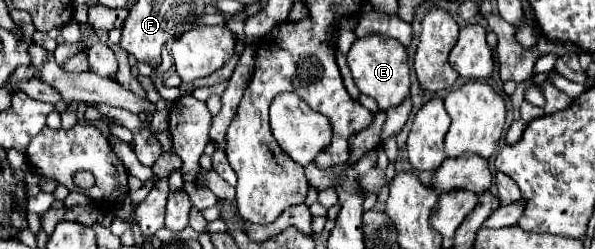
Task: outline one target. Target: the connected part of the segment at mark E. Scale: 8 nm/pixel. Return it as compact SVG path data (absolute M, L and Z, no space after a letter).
M365 36L353 42L347 62L353 74L353 80L357 88L365 94L371 96L381 110L387 110L391 106L401 104L401 100L409 94L409 60L407 60L407 50L403 44L399 44L393 38L387 36Z

